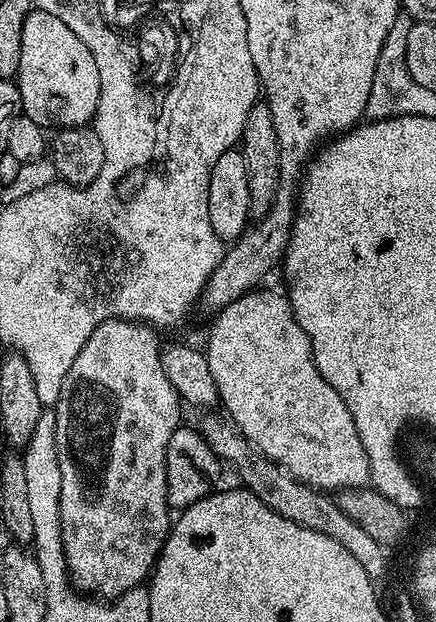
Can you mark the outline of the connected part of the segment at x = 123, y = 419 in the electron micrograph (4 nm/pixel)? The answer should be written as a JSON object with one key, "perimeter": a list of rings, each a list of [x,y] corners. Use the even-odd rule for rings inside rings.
{"perimeter":[[[111,318],[98,328],[94,328],[94,332],[90,336],[90,340],[86,340],[82,352],[78,352],[78,360],[74,360],[74,364],[70,364],[70,372],[66,372],[66,384],[62,384],[60,398],[54,407],[58,472],[62,472],[60,535],[62,536],[64,559],[68,565],[67,573],[77,591],[88,596],[95,596],[100,600],[118,598],[130,588],[141,585],[151,575],[156,559],[160,556],[160,549],[164,547],[164,542],[168,539],[170,507],[166,492],[166,444],[170,444],[170,436],[176,431],[176,427],[181,425],[182,399],[164,371],[162,345],[160,346],[160,338],[155,333],[157,331],[151,325],[127,318]]]}

